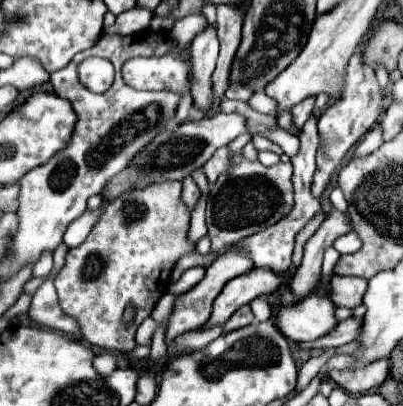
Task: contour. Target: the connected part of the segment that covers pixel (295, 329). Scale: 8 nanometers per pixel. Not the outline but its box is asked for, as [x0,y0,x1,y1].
[275,295,337,341]

